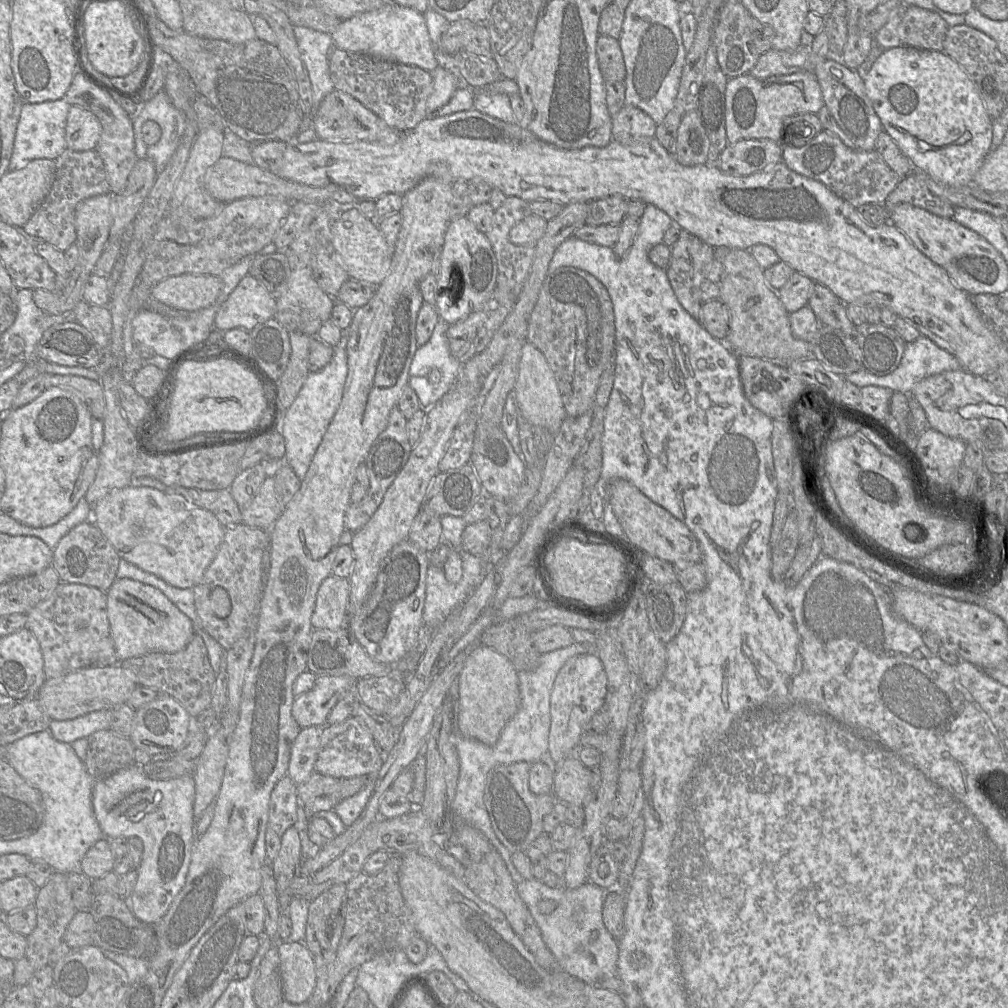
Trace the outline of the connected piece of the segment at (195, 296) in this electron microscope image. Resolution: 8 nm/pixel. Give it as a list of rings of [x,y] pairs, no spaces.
[[[185,273],[163,279],[150,290],[152,299],[186,311],[196,311],[212,305],[222,289],[217,275]]]

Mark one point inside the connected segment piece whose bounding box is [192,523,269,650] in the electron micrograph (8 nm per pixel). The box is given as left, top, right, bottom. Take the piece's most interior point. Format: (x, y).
(237, 567)

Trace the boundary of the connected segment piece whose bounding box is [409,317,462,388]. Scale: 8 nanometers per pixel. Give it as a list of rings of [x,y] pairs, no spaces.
[[[439,317],[429,341],[419,346],[409,369],[409,376],[427,377],[432,369],[441,372],[441,380],[434,388],[451,388],[456,381],[462,364],[450,353],[446,331],[450,325]]]

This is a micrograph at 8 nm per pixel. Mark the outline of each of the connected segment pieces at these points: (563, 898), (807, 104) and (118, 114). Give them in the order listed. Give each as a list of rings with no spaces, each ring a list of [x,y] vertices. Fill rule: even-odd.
[[[524,879],[516,887],[519,896],[537,924],[545,944],[562,971],[588,985],[596,985],[603,977],[616,976],[618,941],[608,932],[602,918],[602,908],[606,896],[605,889],[591,882],[586,882],[576,889],[551,888],[536,879]],[[542,901],[553,901],[555,908],[551,912],[541,913],[538,906]]]
[[[823,26],[822,30],[815,35],[814,41],[811,44],[807,70],[792,74],[771,76],[765,79],[758,79],[750,74],[743,74],[739,77],[728,79],[725,92],[725,121],[728,143],[735,144],[745,139],[771,139],[782,143],[782,129],[785,119],[802,113],[818,114],[825,103],[814,69],[818,63],[826,59],[829,50],[829,37]]]
[[[78,71],[74,75],[69,88],[64,95],[64,99],[68,104],[86,109],[98,118],[102,131],[95,149],[103,161],[110,193],[112,195],[122,193],[125,189],[128,176],[138,160],[135,154],[132,116],[128,115],[113,99],[111,93],[108,93],[89,82]]]

